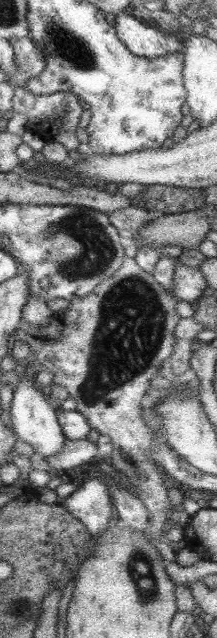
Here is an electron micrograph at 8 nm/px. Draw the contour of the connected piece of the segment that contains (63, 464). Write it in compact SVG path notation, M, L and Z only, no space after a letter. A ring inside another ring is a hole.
M64 440L64 446L58 454L45 458L45 463L52 470L66 470L88 462L96 456L96 443L88 440Z

